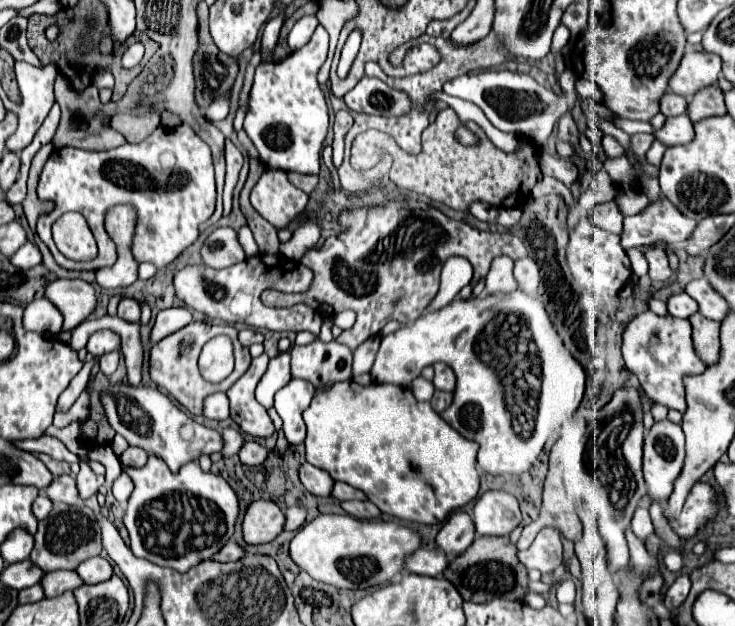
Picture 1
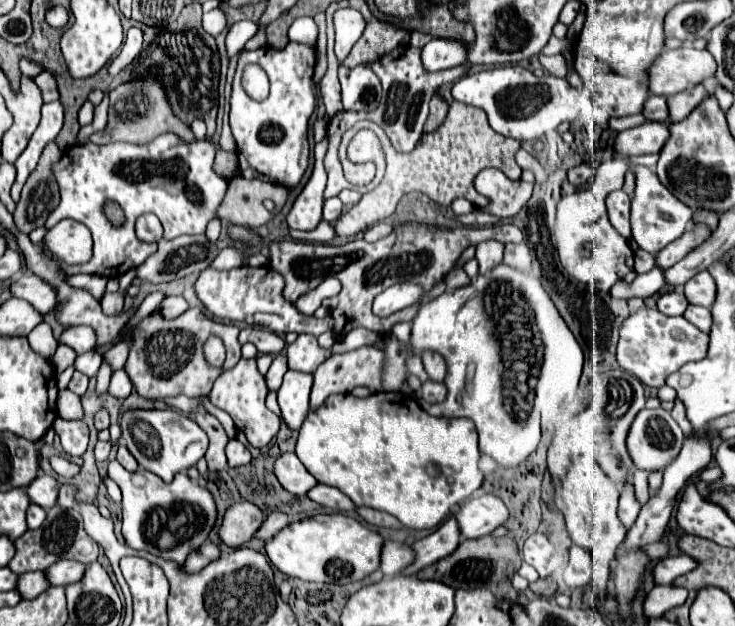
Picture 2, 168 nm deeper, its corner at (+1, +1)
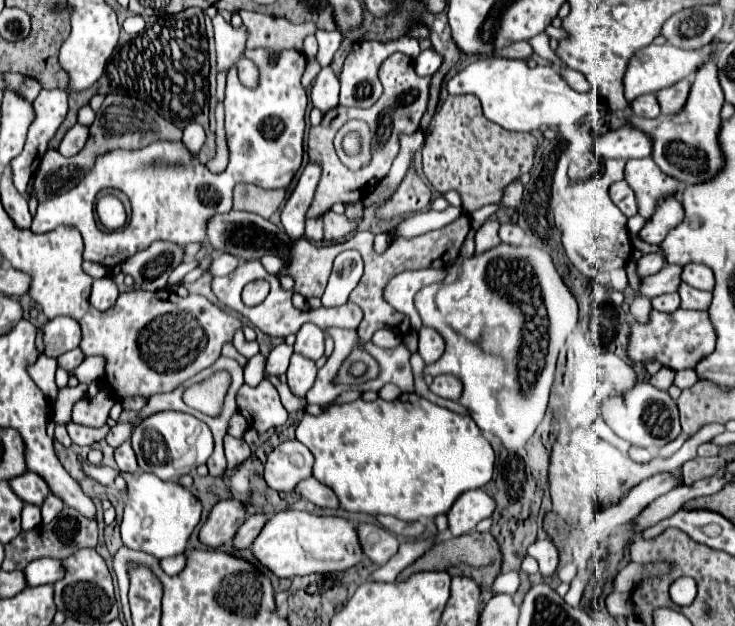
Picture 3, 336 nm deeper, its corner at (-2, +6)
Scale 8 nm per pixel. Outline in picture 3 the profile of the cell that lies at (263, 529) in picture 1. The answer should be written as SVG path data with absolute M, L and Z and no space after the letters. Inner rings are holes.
M231 498L231 500L221 500L213 506L213 512L209 514L207 522L203 524L199 532L199 540L207 546L219 548L233 540L233 534L241 528L241 522L247 518L247 508L243 502Z

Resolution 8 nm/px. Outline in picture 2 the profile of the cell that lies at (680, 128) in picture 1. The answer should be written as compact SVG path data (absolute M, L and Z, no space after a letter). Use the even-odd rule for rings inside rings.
M644 121L638 127L620 131L614 139L614 151L620 155L650 155L658 153L668 139L666 123Z

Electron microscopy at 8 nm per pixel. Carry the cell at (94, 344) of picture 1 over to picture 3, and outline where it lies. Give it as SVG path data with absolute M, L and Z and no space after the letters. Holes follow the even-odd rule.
M59 316L43 326L45 334L45 354L59 358L61 354L77 348L81 344L81 326L77 320Z

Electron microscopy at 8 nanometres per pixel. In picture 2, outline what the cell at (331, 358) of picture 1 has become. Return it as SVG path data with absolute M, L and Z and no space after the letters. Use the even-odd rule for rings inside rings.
M298 335L298 339L286 347L288 367L302 373L314 373L316 367L332 355L330 349L322 349L314 335Z

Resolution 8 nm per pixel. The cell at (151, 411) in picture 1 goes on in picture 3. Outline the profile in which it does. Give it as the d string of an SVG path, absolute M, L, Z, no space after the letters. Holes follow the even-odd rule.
M157 412L143 418L135 426L131 442L139 468L159 476L161 480L177 480L179 476L189 474L199 464L205 464L213 452L213 438L209 426L185 412Z

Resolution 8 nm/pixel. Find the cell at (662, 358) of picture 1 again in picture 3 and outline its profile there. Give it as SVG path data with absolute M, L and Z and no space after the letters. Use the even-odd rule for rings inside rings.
M651 310L649 322L641 324L637 320L631 322L629 330L629 344L627 344L627 356L635 364L645 362L659 362L665 368L671 368L673 372L695 368L695 364L711 354L715 350L715 332L709 322L707 312L697 310L675 310L673 314Z

